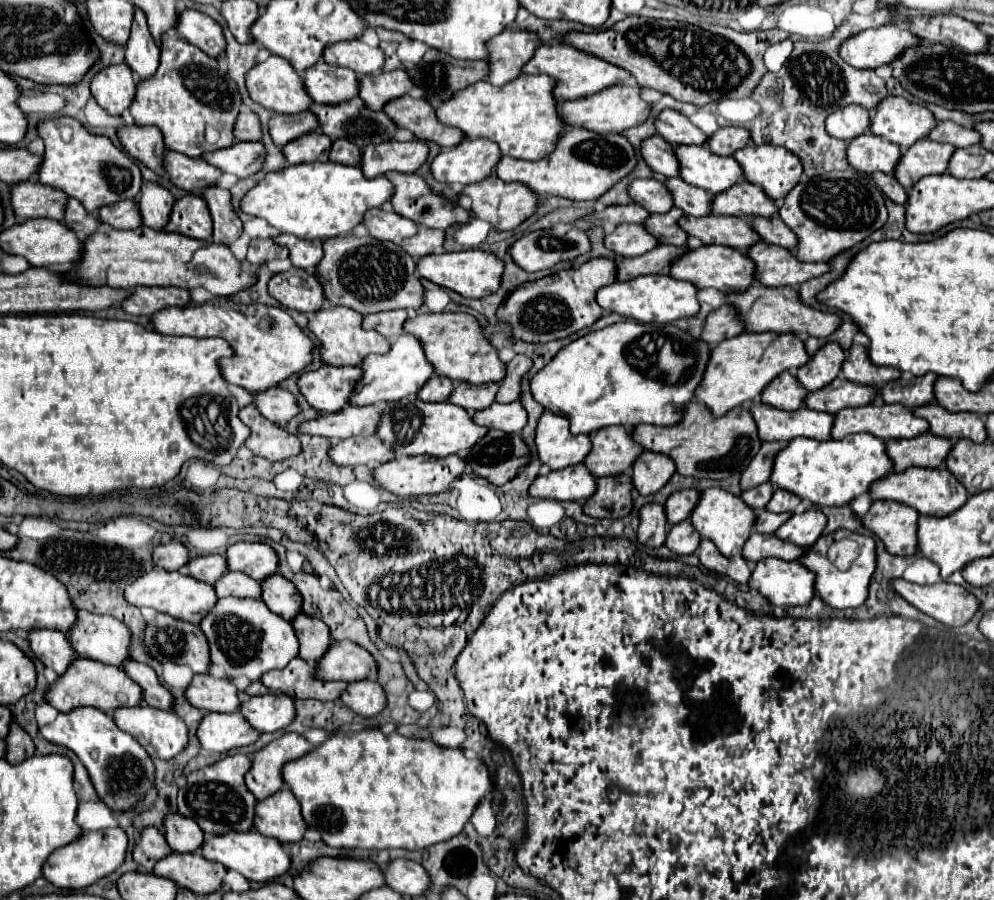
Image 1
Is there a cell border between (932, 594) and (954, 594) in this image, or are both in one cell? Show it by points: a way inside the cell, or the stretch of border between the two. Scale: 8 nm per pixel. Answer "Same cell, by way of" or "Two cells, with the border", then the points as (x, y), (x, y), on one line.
Same cell, by way of (943, 598)

